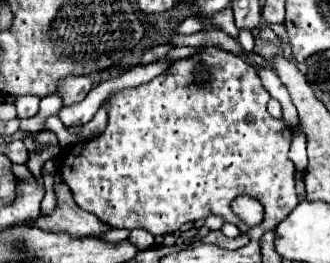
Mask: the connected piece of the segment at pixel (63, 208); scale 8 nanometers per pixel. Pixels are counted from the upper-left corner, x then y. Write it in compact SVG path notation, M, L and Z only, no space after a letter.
M55 177L55 195L57 195L57 209L51 215L41 215L33 225L43 230L53 232L68 232L73 237L101 237L109 231L109 225L101 223L99 217L93 213L77 209L69 187Z

